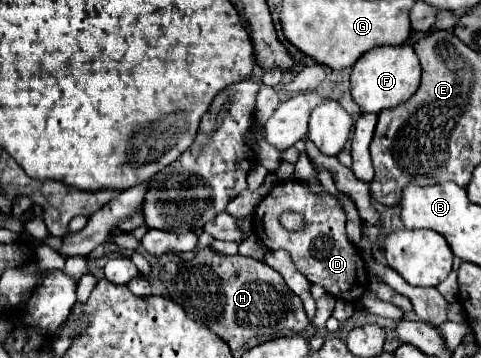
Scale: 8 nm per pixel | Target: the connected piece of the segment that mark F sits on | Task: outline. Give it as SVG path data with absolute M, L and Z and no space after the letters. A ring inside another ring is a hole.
M396 45L396 47L376 47L364 53L350 75L350 91L354 101L366 113L380 113L382 109L390 109L408 101L420 85L420 63L412 49L412 45Z

